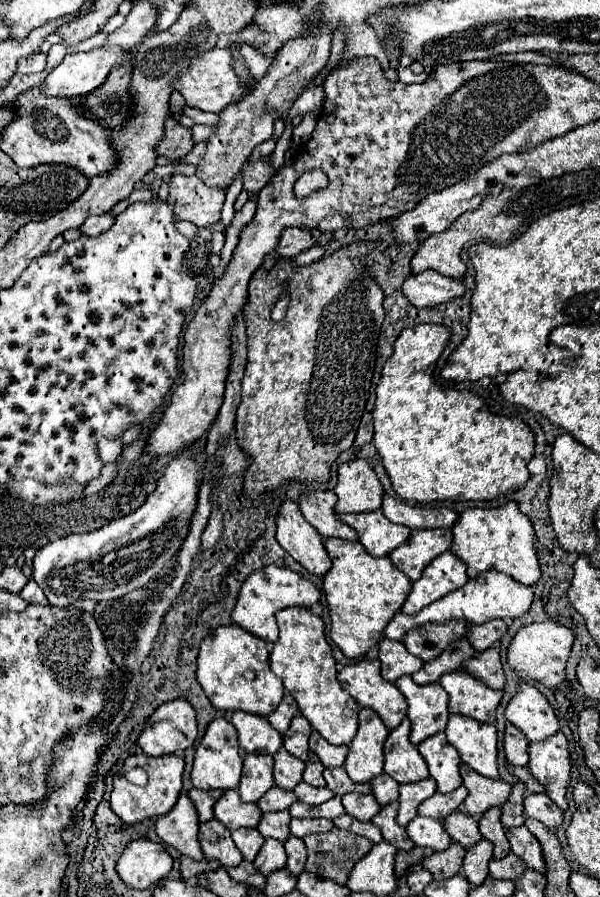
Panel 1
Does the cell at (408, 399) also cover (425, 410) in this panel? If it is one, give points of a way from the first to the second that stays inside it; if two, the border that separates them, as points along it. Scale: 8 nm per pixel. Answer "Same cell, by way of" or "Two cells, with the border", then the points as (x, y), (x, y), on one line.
Same cell, by way of (416, 406)

